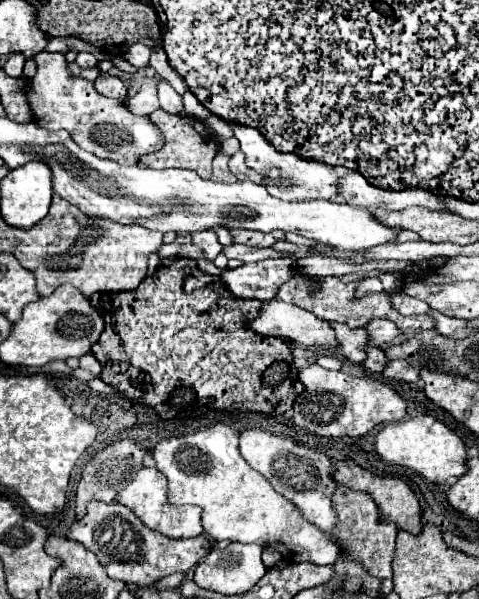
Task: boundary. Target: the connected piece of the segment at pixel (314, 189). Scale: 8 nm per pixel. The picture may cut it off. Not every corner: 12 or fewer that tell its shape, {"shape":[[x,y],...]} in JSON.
{"shape":[[232,123],[246,165],[284,201],[336,199],[336,173]]}

